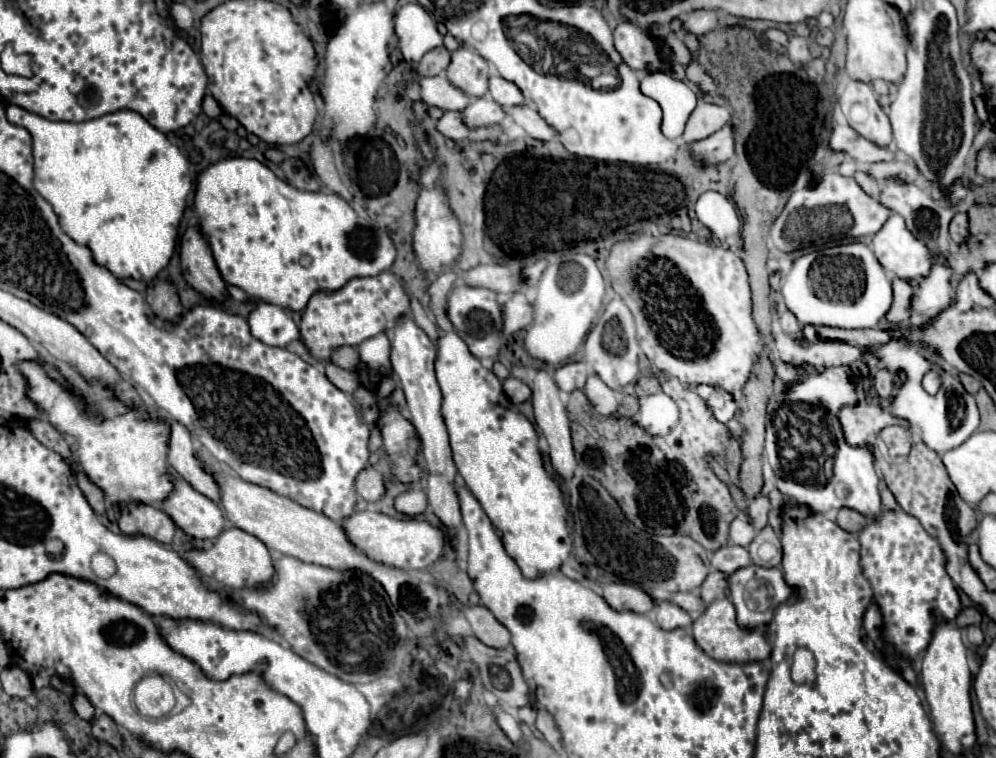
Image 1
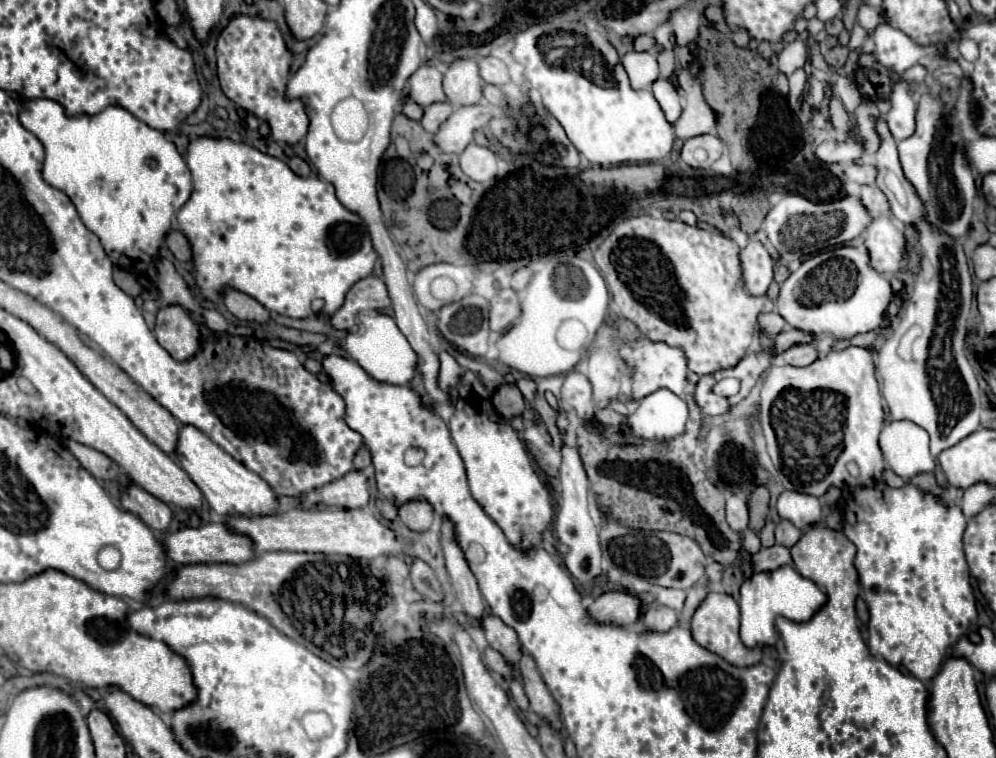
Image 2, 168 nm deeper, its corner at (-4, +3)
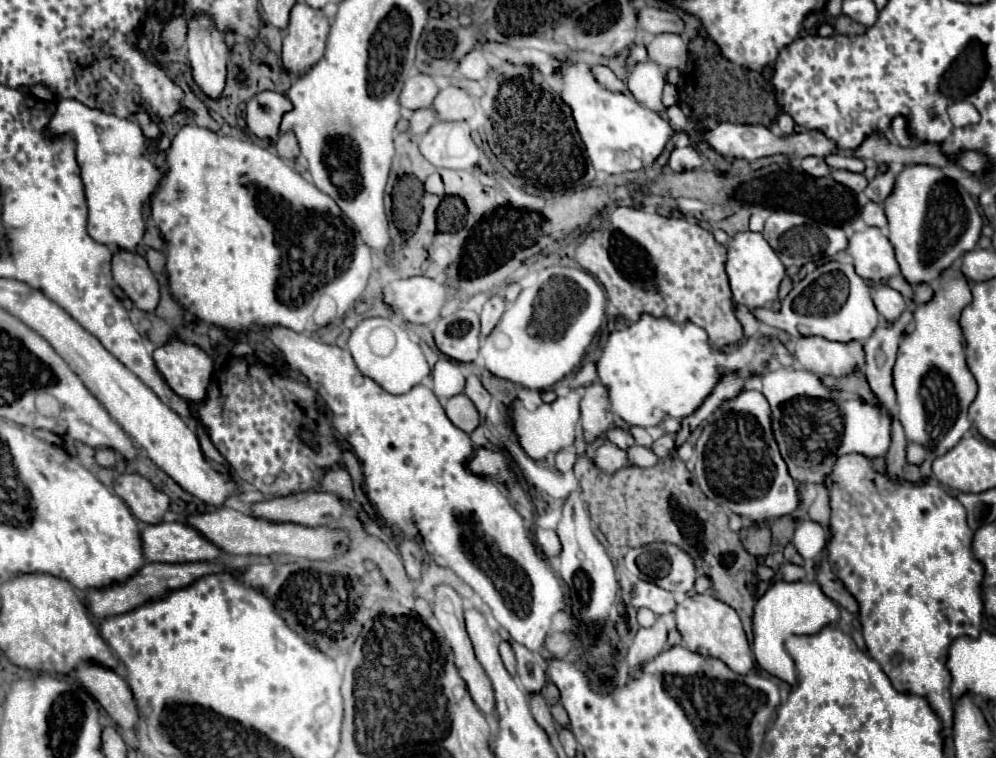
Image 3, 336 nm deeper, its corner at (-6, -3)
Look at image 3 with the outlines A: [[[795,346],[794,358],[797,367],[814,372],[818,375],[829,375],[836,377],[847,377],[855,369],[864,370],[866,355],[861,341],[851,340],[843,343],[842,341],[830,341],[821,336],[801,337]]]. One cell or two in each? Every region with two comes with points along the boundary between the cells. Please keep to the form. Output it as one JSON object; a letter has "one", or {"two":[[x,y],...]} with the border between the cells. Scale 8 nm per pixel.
{"A":"one"}

